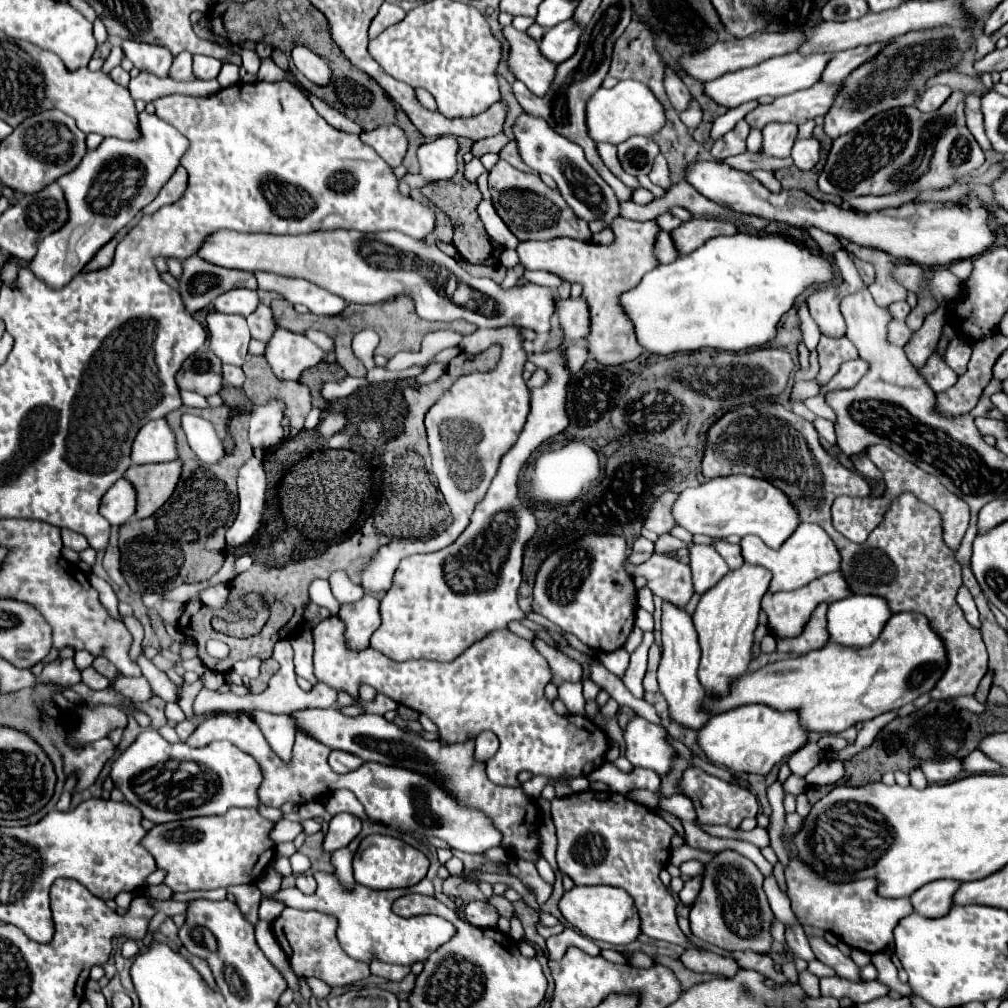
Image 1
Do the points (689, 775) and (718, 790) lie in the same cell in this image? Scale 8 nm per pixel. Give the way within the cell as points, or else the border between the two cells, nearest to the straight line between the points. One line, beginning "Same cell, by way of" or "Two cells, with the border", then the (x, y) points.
Same cell, by way of (704, 777)

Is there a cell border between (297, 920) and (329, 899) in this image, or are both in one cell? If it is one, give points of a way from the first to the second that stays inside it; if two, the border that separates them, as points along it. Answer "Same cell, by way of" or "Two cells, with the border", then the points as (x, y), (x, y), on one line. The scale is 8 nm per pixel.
Two cells, with the border (287, 907), (302, 911), (316, 910), (323, 914), (334, 916), (338, 922), (336, 937), (341, 948), (351, 958), (369, 963)

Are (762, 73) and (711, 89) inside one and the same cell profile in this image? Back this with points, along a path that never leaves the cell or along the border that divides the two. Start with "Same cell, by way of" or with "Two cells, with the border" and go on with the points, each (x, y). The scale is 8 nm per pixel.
Same cell, by way of (736, 80)

